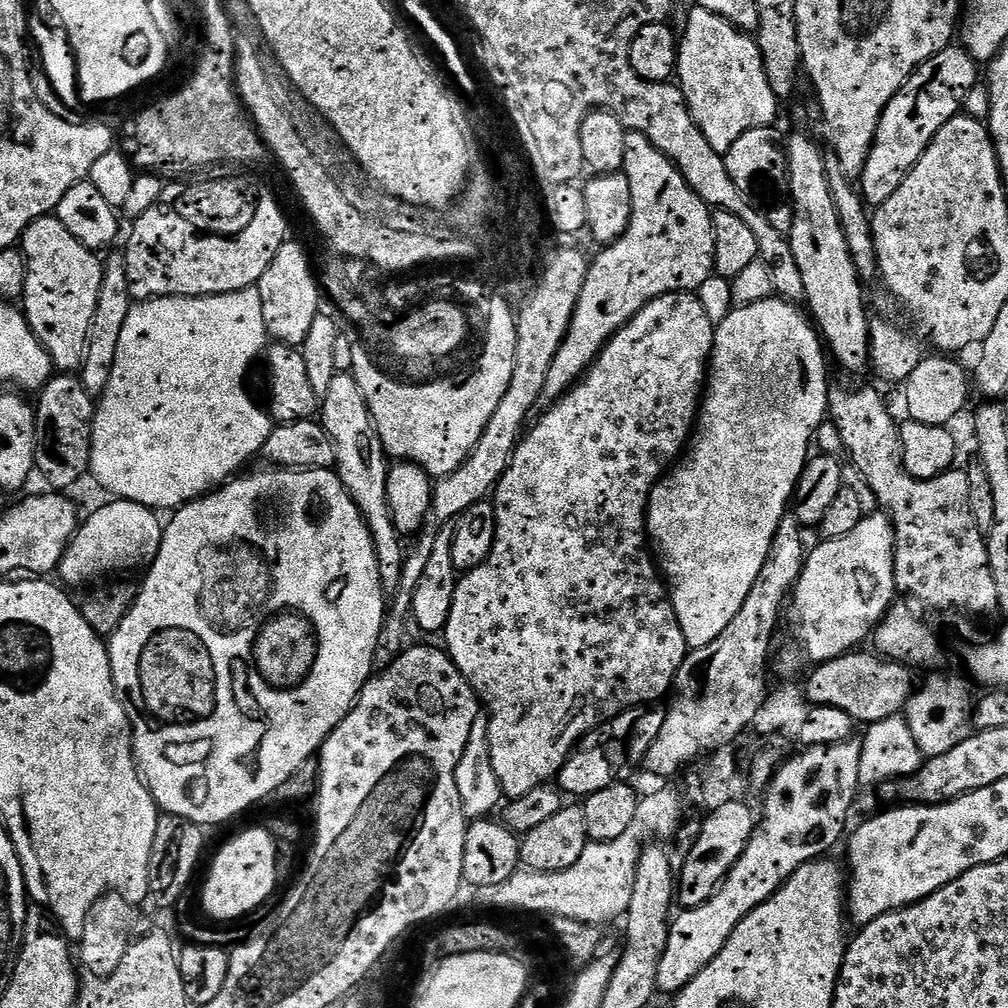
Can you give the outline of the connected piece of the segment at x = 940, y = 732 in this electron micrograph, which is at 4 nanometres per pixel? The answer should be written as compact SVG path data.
M932 676L924 685L917 687L902 716L917 742L924 758L941 756L954 750L958 742L970 735L974 728L974 696L956 676Z

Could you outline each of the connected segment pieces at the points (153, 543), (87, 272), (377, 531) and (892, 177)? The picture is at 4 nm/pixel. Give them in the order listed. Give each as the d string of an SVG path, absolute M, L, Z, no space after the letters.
M116 498L111 502L113 504L104 504L97 512L85 515L77 527L58 569L58 576L61 576L59 579L65 585L88 584L91 580L100 579L103 581L108 578L103 576L108 576L111 572L124 572L127 568L143 569L151 565L152 559L158 554L165 530L162 520L160 524L156 517L159 515L153 509L134 501Z
M49 214L38 218L25 230L22 237L22 251L28 259L26 274L26 290L22 297L22 308L28 325L42 342L42 346L50 354L53 369L60 374L79 373L84 364L84 355L88 349L88 335L94 322L94 310L98 310L98 292L102 290L104 266L93 249L82 246L66 226Z
M338 374L334 382L330 382L330 390L326 390L320 401L318 416L334 442L336 451L334 471L346 486L348 493L352 495L352 500L360 507L360 513L364 515L370 534L374 538L374 550L378 554L378 574L382 578L384 591L394 594L400 588L406 544L394 526L394 518L390 514L388 501L390 457L378 438L372 415L366 406L366 398L351 374Z
M949 46L937 56L932 56L913 76L890 98L882 118L878 122L876 141L872 143L866 166L860 172L858 187L867 203L872 206L885 204L902 186L906 174L914 170L918 158L930 146L934 134L946 126L955 116L961 115L966 94L978 82L978 62L963 48Z

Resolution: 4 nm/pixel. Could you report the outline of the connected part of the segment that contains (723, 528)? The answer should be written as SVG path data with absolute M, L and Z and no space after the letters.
M771 296L762 302L754 302L745 308L733 307L723 322L715 325L714 343L710 357L710 367L706 373L706 391L698 413L698 423L694 428L694 439L691 441L692 452L685 451L682 459L667 474L660 477L654 486L652 496L648 500L648 535L651 547L658 557L658 567L671 589L672 605L676 611L678 622L682 626L682 634L686 638L689 649L710 646L730 622L734 622L734 614L742 610L742 602L746 602L746 594L750 594L750 586L754 586L754 578L758 578L758 570L766 562L766 554L770 554L770 546L774 542L774 534L789 511L796 495L796 486L800 476L810 459L808 447L817 439L817 429L828 416L828 356L819 331L811 322L809 315L793 301L782 300Z

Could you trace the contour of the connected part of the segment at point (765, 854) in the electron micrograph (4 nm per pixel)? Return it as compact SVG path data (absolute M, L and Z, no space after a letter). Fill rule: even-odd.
M859 739L843 740L837 744L814 744L805 747L804 752L797 754L793 760L788 759L777 769L767 787L768 801L764 804L764 816L759 817L754 834L748 843L744 856L732 868L732 872L724 879L722 886L700 908L685 908L675 913L668 925L668 941L662 954L662 962L658 962L657 989L663 992L679 994L693 978L705 968L726 946L730 934L758 906L762 906L778 891L789 878L804 864L811 860L824 858L836 843L846 836L844 827L848 824L848 815L856 804L856 792L861 791L859 784L859 762L862 757L862 744Z

